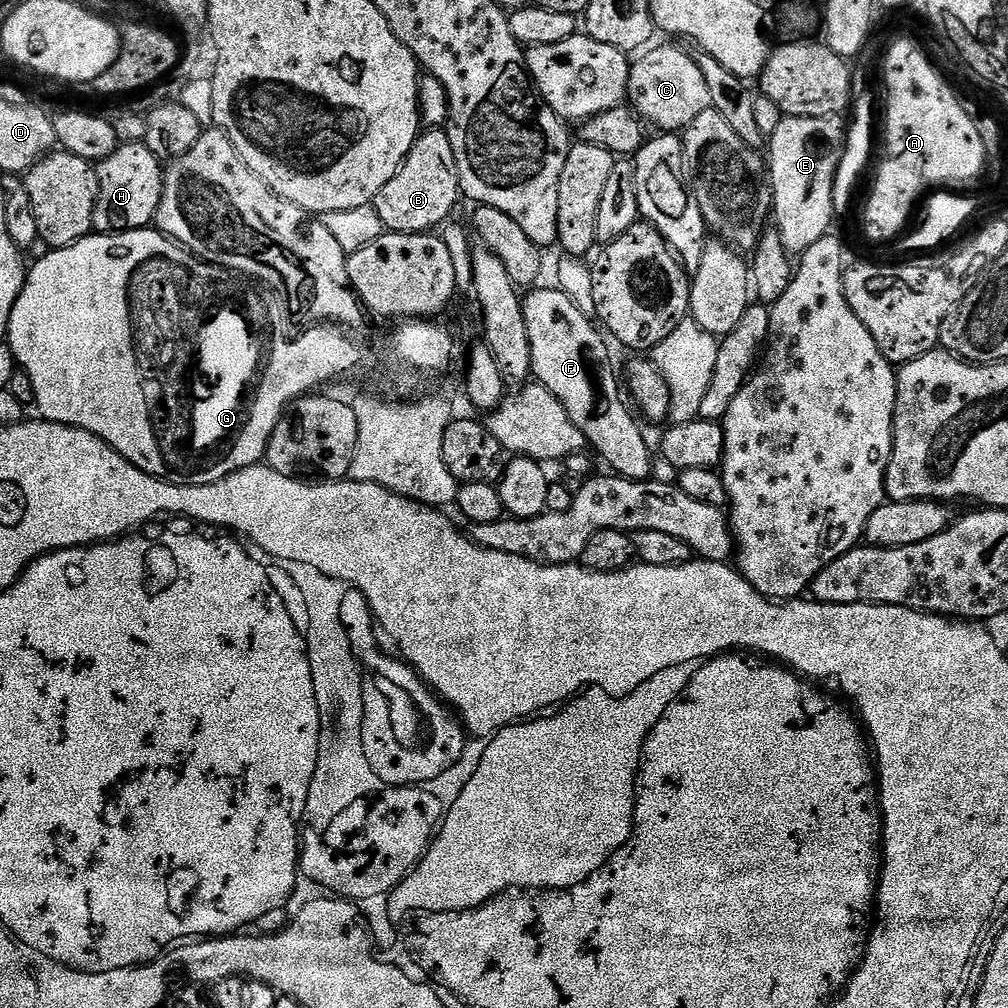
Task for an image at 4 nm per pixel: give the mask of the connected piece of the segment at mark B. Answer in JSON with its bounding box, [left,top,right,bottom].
[374,130,462,234]

